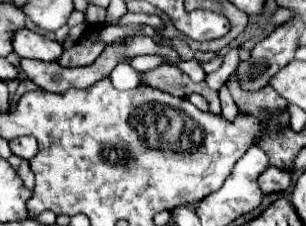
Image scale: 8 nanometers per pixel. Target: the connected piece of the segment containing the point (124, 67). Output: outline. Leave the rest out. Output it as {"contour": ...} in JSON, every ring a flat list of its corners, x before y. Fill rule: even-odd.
{"contour":[[122,62,118,64,112,72,110,72,110,80,118,90,128,90,128,88,136,88,140,86,140,74,128,64]]}

